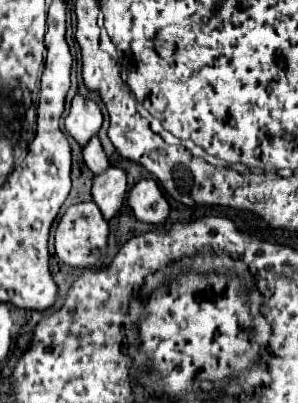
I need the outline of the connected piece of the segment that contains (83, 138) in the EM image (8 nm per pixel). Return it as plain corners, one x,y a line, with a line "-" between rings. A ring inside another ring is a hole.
76,94
72,100
70,114
66,116
64,122
68,134
84,148
92,136
98,134
102,126
102,112
100,106
90,98
90,96
80,96

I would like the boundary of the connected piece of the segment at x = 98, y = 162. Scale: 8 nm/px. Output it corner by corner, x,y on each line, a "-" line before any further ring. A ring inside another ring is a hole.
92,138
92,142
84,148
84,162
92,170
92,174
102,174
110,168
110,162
108,162
98,138

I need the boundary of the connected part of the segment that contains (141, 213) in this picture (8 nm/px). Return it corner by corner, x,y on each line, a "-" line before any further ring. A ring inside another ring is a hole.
154,180
138,182
128,194
128,204
134,216
144,224
162,226
170,214
170,204

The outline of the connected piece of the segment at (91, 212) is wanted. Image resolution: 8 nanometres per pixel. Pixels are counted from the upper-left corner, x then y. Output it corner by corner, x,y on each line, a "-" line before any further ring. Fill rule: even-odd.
80,202
68,208
68,212
62,216
58,228
56,228
56,256
78,270
86,268
100,268
102,258
108,248
108,222
104,220
100,208
94,202

